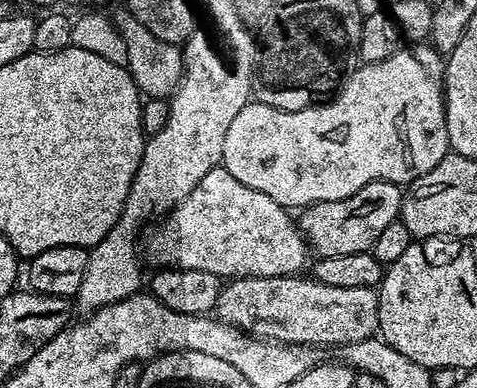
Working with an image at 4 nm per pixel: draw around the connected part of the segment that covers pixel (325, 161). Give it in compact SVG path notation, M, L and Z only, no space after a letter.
M421 42L416 46L399 50L399 54L391 54L391 58L383 58L383 62L362 63L360 67L354 67L348 73L347 79L332 99L328 102L314 104L312 108L288 112L287 110L279 110L275 106L256 102L245 104L243 110L239 110L239 114L235 114L234 120L231 121L231 127L227 129L227 138L223 138L221 164L228 172L235 174L235 178L239 178L239 182L243 182L243 186L251 186L251 190L259 190L263 194L267 194L267 198L275 198L275 202L279 202L283 207L290 210L304 210L319 202L339 202L339 198L351 198L351 194L363 190L363 186L376 180L386 180L392 184L408 186L412 180L418 179L417 181L420 181L422 178L428 177L429 172L435 170L437 163L443 157L450 155L451 152L449 135L447 134L447 118L445 117L445 94L443 91L445 60L442 53L428 43Z

